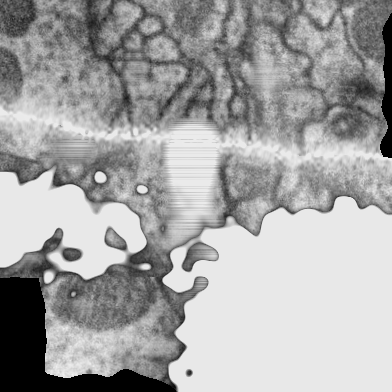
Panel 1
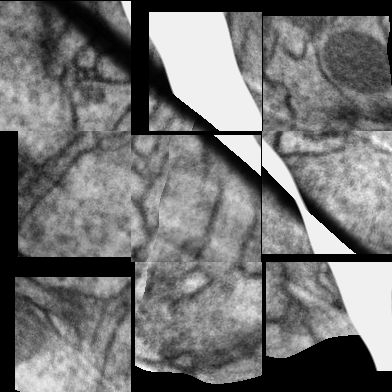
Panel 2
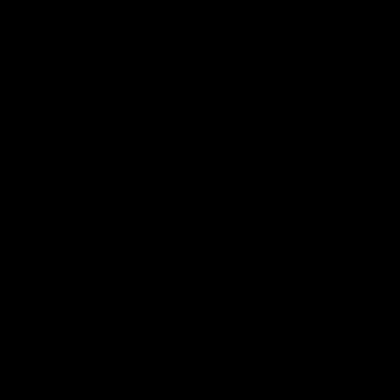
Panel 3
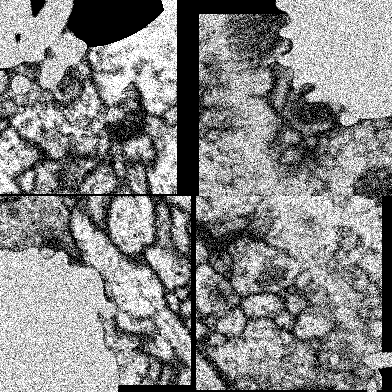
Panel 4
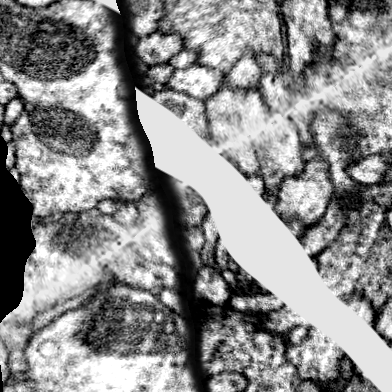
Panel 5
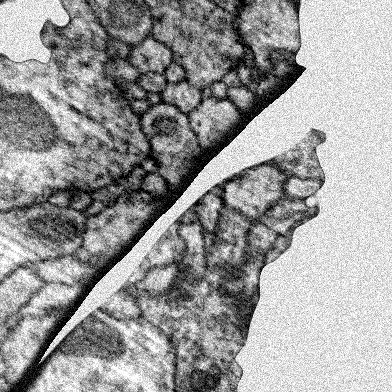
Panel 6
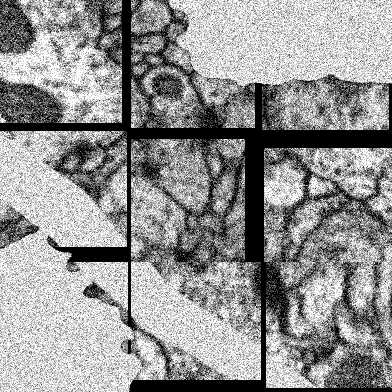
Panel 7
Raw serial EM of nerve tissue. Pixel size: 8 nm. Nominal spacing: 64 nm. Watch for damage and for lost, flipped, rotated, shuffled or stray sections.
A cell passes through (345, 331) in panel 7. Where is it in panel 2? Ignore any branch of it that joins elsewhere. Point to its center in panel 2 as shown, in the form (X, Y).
(347, 328)

